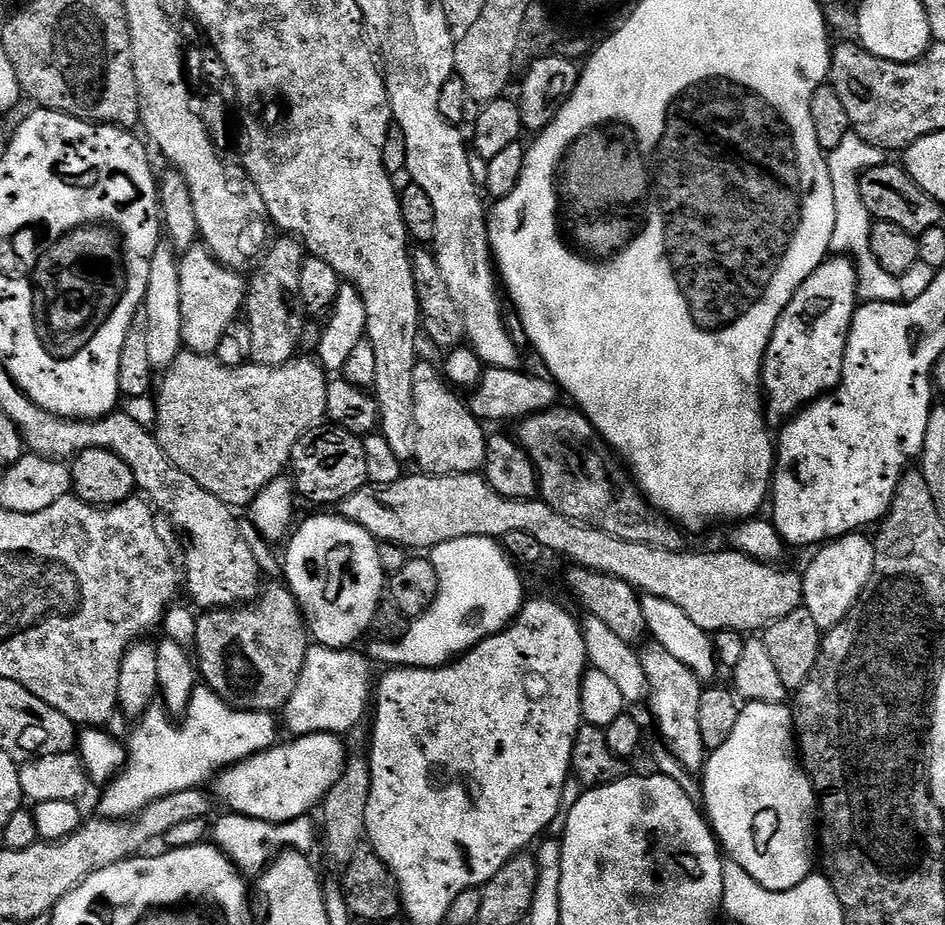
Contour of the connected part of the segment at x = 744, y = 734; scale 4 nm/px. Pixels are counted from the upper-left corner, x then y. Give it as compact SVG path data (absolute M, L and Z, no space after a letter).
M745 703L741 707L738 726L734 728L734 734L730 738L726 738L726 742L722 742L722 746L711 749L702 771L702 778L704 778L704 804L702 800L702 808L721 849L726 853L727 859L738 862L738 866L742 866L742 870L746 870L746 874L750 874L750 878L754 878L754 882L766 886L766 890L774 890L775 892L790 890L801 884L807 876L813 875L812 847L815 849L818 844L818 797L815 788L812 787L812 780L804 771L798 755L798 741L792 723L792 709L787 703Z

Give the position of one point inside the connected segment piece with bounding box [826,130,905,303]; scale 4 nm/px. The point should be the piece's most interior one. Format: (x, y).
(853, 223)

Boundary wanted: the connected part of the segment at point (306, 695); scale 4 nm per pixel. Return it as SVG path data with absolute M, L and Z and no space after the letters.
M309 643L298 686L282 709L284 724L292 731L293 737L315 732L345 734L363 718L367 708L369 711L374 696L373 665L363 651L356 651L355 647L331 648Z

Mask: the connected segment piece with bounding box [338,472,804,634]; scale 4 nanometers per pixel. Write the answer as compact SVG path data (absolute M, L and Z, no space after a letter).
M474 472L449 476L415 475L405 474L393 484L359 488L338 506L339 515L362 526L362 530L369 532L377 542L400 544L409 550L415 548L431 550L442 542L454 542L454 538L471 536L500 540L506 534L510 534L510 530L523 530L525 534L531 534L537 542L542 542L545 553L552 555L553 552L556 556L565 556L569 560L567 562L569 565L622 578L622 582L626 582L643 595L666 598L674 602L678 610L683 610L689 616L690 622L695 622L703 632L709 634L731 628L741 634L756 634L768 625L778 622L778 618L794 614L794 610L801 608L804 603L804 581L801 573L787 572L784 566L764 564L761 560L755 560L735 550L671 552L658 546L626 542L622 538L614 538L614 534L606 534L606 530L598 530L589 524L577 524L575 520L566 518L566 514L558 514L558 510L554 510L554 506L547 504L543 498L531 500L506 498L498 494L498 490L494 490L494 486L490 486L490 482L484 479L483 475Z

